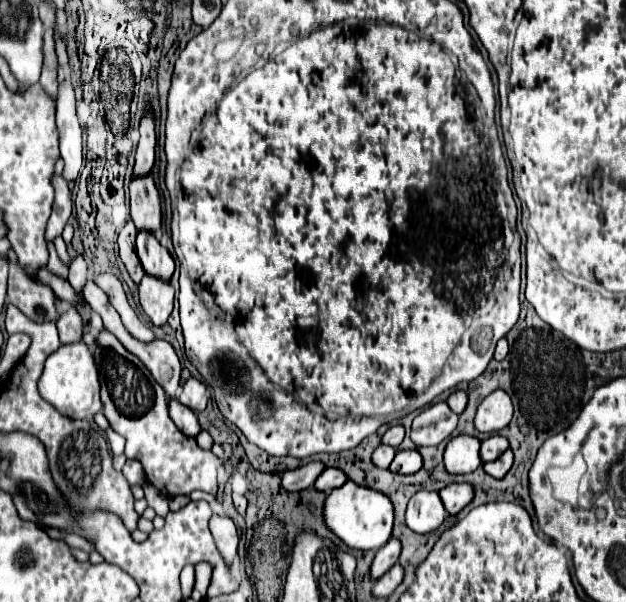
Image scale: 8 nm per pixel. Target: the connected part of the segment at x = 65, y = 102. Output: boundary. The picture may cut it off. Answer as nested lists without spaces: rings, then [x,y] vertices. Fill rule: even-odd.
[[[71,77],[59,83],[57,93],[57,127],[59,127],[59,147],[61,157],[65,161],[63,177],[67,181],[75,179],[83,167],[83,139],[81,125],[75,111],[75,91],[71,85]]]

